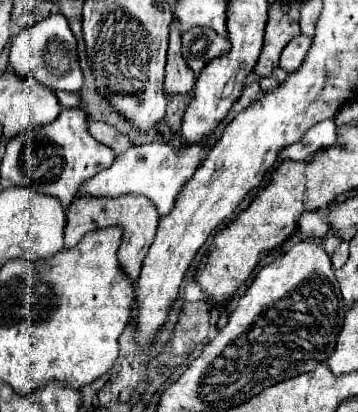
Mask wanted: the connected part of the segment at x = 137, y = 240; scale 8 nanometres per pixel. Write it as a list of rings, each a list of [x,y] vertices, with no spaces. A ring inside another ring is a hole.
[[[77,194],[67,208],[67,228],[65,228],[65,246],[73,246],[91,230],[107,228],[107,226],[121,226],[123,228],[123,244],[119,248],[119,262],[125,274],[135,280],[139,276],[141,260],[149,250],[149,244],[155,238],[159,222],[159,212],[147,196],[91,196],[91,194]]]

